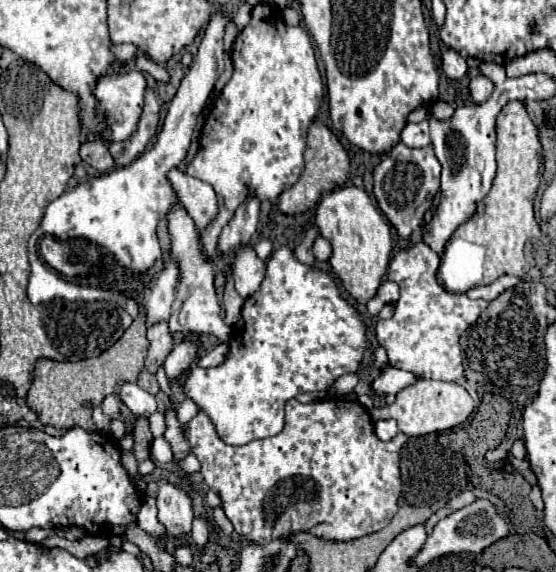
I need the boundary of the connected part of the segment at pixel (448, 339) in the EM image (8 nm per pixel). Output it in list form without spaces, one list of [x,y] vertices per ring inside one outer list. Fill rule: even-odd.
[[[427,243],[403,249],[391,259],[387,279],[399,285],[401,297],[395,303],[395,315],[387,321],[377,321],[377,339],[387,351],[389,365],[409,371],[415,377],[451,383],[463,377],[459,337],[479,319],[489,303],[485,299],[469,299],[467,293],[449,293],[437,281],[439,263],[441,257]]]

